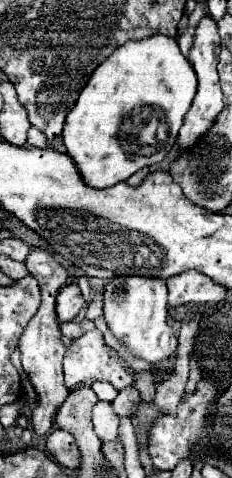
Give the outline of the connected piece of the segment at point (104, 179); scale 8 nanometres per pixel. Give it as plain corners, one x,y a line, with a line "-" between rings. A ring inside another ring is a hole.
151,36
147,40
131,40
123,44
123,48
117,48
91,74
91,80
81,90
77,104
65,118
63,144
79,168
83,182
93,188
115,186
119,180
125,182
137,170
161,162
177,142
179,128
193,104
195,92
197,76
189,60
181,54
177,40
167,36
-
145,106
163,110
165,122
169,126
165,144
147,156
141,152
133,154
119,144
119,128
123,124
123,116

